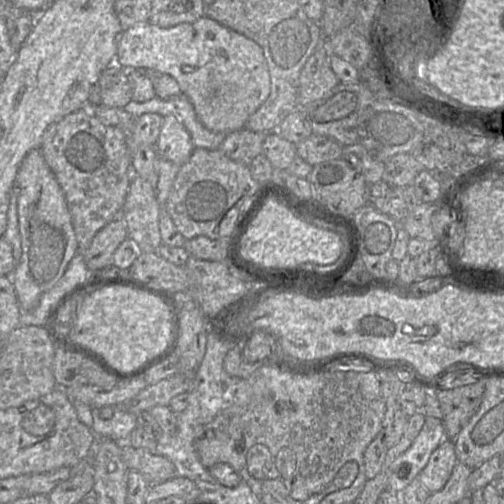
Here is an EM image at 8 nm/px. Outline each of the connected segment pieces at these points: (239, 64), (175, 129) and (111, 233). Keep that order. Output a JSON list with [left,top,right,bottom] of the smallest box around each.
[[115,15,270,134],[155,115,194,166],[78,216,127,271]]

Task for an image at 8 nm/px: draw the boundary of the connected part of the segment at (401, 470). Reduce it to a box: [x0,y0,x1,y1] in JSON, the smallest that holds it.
[388,416,447,494]

